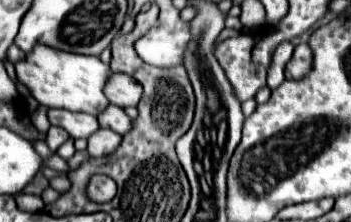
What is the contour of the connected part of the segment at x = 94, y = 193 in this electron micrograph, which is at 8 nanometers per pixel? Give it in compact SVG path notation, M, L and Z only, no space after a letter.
M95 175L89 181L87 193L89 193L89 199L93 199L97 203L105 203L105 201L113 199L115 189L117 187L115 187L115 181L113 179L109 179L107 175Z

